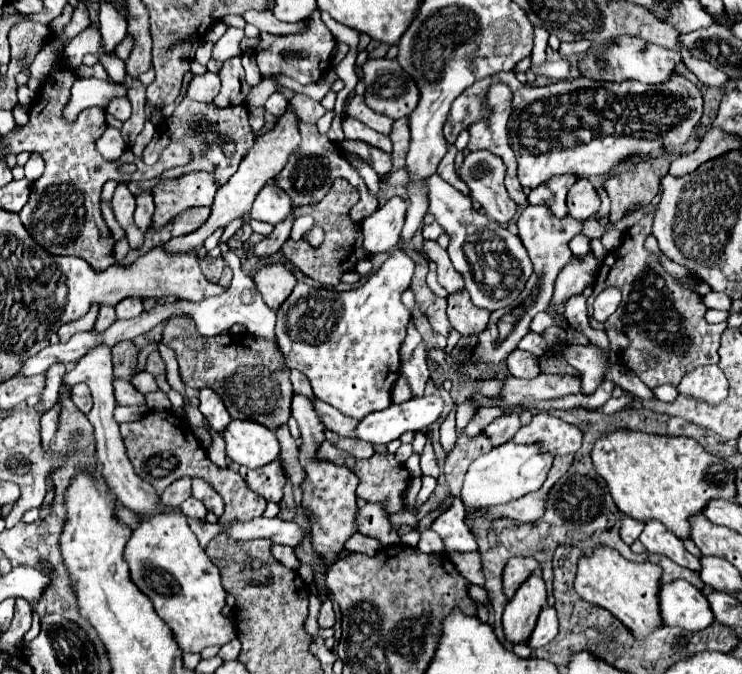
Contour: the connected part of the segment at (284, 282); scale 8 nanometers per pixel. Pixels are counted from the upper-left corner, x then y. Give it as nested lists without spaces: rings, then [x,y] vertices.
[[[282,263],[262,265],[254,273],[252,279],[254,279],[258,291],[262,293],[262,299],[266,301],[266,305],[270,305],[270,309],[274,309],[274,311],[278,309],[278,305],[282,305],[286,301],[286,297],[292,293],[292,289],[296,285],[294,273]]]

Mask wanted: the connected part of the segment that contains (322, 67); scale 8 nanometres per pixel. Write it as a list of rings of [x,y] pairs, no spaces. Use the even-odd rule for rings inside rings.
[[[318,13],[310,15],[308,27],[294,35],[270,35],[260,33],[260,43],[256,45],[256,63],[260,67],[260,73],[276,75],[282,73],[286,77],[296,79],[302,85],[318,81],[330,67],[332,67],[332,51],[336,47],[336,39],[330,33],[330,29],[324,25]]]

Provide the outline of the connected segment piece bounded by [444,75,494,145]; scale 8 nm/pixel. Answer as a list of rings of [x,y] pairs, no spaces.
[[[494,75],[480,79],[476,85],[464,89],[452,103],[448,119],[444,123],[444,137],[452,145],[462,129],[470,123],[478,121],[478,111],[482,109],[482,97],[486,97],[486,89],[494,83]]]

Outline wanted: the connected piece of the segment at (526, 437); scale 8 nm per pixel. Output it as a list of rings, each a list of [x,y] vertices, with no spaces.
[[[536,415],[532,417],[532,423],[522,427],[514,443],[522,445],[540,445],[542,453],[550,453],[552,457],[556,455],[570,455],[576,453],[582,445],[582,431],[578,427],[552,417],[552,415]]]

